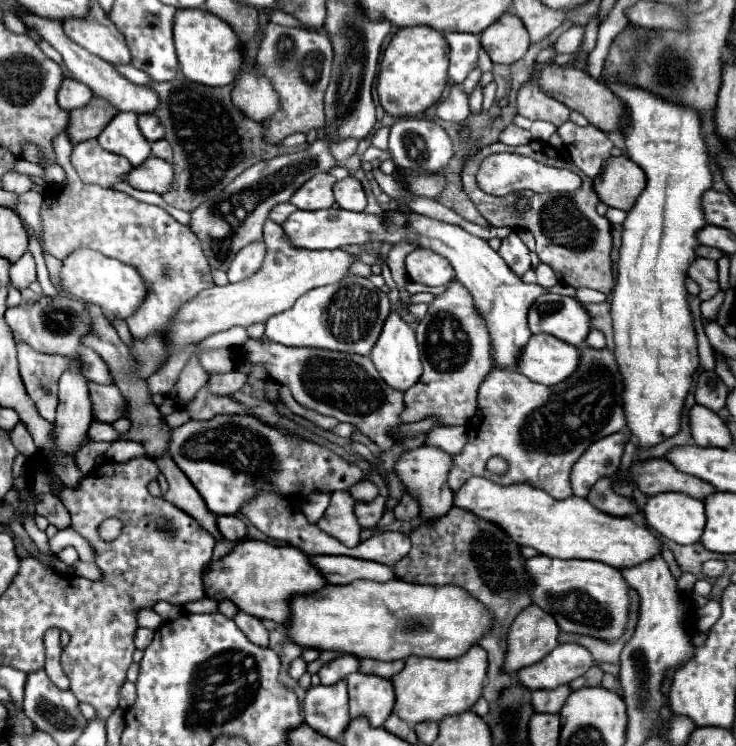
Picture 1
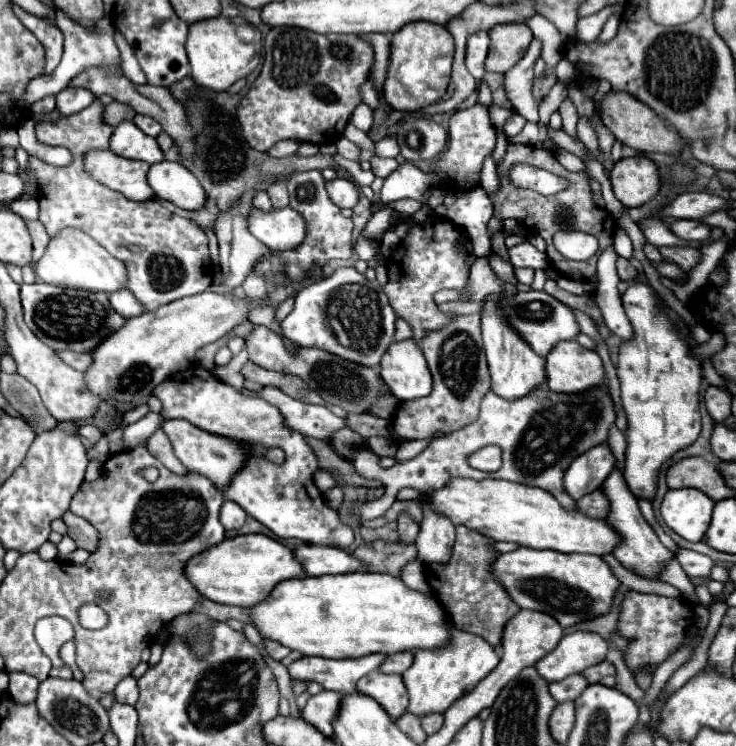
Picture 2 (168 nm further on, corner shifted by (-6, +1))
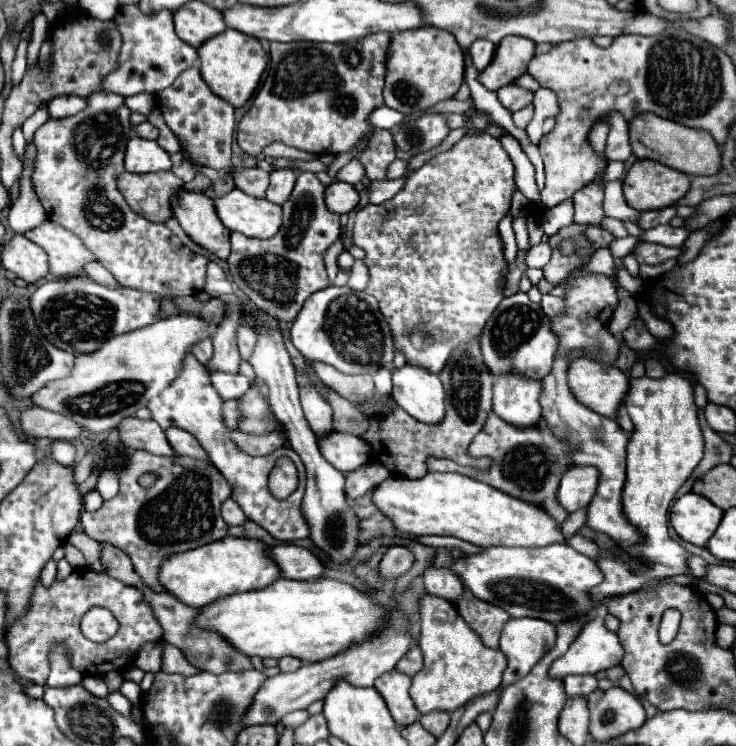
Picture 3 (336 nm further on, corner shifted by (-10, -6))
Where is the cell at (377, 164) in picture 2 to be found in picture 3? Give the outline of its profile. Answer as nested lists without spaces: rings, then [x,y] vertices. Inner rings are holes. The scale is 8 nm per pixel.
[[[379,32],[365,36],[357,42],[345,44],[313,44],[313,42],[271,42],[271,62],[265,82],[261,90],[255,94],[251,108],[245,112],[237,126],[237,144],[243,152],[257,156],[265,146],[273,142],[283,144],[307,144],[293,146],[311,154],[339,154],[347,152],[363,134],[369,136],[369,146],[359,154],[359,160],[369,158],[369,166],[365,166],[369,180],[387,180],[387,168],[395,160],[395,142],[389,130],[371,128],[367,116],[371,110],[383,106],[383,82],[385,82],[385,60],[389,48],[389,34]]]

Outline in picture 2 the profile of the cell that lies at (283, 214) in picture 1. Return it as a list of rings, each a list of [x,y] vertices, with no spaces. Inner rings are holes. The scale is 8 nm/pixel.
[[[285,181],[269,183],[267,185],[267,193],[269,193],[269,199],[271,199],[273,207],[287,207],[289,205],[289,195],[287,195]]]

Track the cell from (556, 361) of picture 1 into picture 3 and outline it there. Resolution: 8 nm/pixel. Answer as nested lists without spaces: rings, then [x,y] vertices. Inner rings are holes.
[[[577,358],[569,364],[567,382],[575,400],[601,416],[615,418],[629,388],[627,376],[611,364],[591,358]]]

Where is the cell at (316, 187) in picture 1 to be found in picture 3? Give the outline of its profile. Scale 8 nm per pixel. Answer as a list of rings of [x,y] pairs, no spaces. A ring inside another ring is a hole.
[[[301,172],[291,198],[283,204],[283,226],[275,238],[257,240],[239,232],[231,234],[231,254],[227,260],[233,282],[257,308],[275,314],[277,320],[293,322],[305,300],[329,284],[323,256],[329,246],[341,238],[341,224],[339,214],[327,210],[323,196],[325,186],[317,176],[313,172]]]

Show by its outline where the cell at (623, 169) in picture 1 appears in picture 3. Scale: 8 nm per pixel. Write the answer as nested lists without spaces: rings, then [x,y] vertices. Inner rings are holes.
[[[637,160],[623,180],[623,196],[639,212],[673,206],[687,190],[687,174],[655,160]]]

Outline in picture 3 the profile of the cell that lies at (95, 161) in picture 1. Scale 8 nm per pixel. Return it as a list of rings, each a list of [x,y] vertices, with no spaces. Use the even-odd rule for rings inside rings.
[[[123,172],[117,178],[125,202],[151,222],[165,222],[171,216],[169,198],[177,194],[183,182],[173,172]]]

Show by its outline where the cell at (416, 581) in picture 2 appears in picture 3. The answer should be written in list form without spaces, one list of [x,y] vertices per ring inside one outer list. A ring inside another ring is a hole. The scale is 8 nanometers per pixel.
[[[425,592],[419,596],[419,616],[419,648],[425,664],[423,670],[413,676],[409,690],[419,714],[429,714],[435,710],[453,712],[471,698],[493,692],[501,684],[501,674],[507,666],[505,654],[483,646],[481,638],[465,626],[465,620],[459,616],[455,606],[451,606],[451,602]]]

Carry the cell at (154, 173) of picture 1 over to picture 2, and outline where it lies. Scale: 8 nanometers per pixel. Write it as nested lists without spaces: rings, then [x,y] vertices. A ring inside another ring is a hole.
[[[161,161],[149,169],[149,185],[155,195],[171,201],[179,209],[201,211],[207,203],[207,195],[199,179],[179,163]]]

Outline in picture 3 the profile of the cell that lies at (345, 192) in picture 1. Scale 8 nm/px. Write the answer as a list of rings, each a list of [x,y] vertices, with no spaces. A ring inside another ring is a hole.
[[[333,182],[325,190],[325,204],[331,212],[349,214],[359,204],[357,190],[347,182]]]

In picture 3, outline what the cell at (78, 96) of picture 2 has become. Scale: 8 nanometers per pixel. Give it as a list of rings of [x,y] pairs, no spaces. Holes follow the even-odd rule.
[[[57,96],[53,100],[49,100],[49,116],[51,118],[67,118],[73,114],[79,114],[81,110],[85,110],[85,98],[79,96]]]

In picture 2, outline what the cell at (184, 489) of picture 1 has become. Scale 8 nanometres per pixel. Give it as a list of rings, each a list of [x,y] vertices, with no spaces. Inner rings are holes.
[[[157,429],[149,439],[147,439],[147,449],[173,473],[183,475],[187,469],[183,467],[183,463],[179,463],[179,459],[173,455],[173,447],[171,441],[167,439],[167,435],[163,433],[163,429]]]

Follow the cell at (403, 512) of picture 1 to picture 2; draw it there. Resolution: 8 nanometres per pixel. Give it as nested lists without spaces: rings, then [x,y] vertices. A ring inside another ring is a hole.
[[[401,513],[401,517],[399,517],[399,539],[401,539],[401,543],[413,543],[417,537],[417,531],[419,531],[419,525],[407,513]]]

